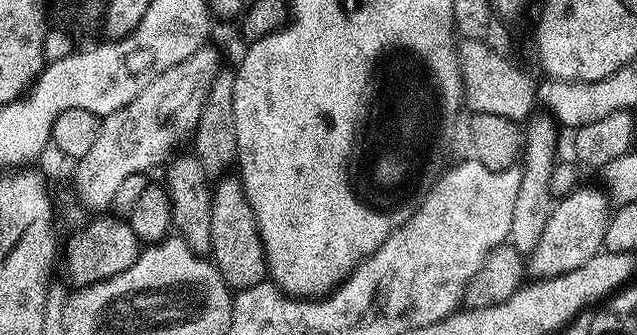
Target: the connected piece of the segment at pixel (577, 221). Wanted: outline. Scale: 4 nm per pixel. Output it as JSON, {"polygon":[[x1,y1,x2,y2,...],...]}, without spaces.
{"polygon":[[579,186,571,195,557,200,546,216,544,233,540,245,536,245,528,255,528,271,534,277,549,277,580,269,584,261,603,250,604,229,610,220,611,200,605,190]]}

